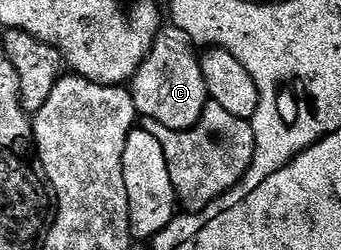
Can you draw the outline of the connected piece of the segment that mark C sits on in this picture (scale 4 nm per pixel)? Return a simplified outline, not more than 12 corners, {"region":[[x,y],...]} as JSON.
{"region":[[159,30],[128,86],[143,119],[198,123],[208,95],[196,43]]}

